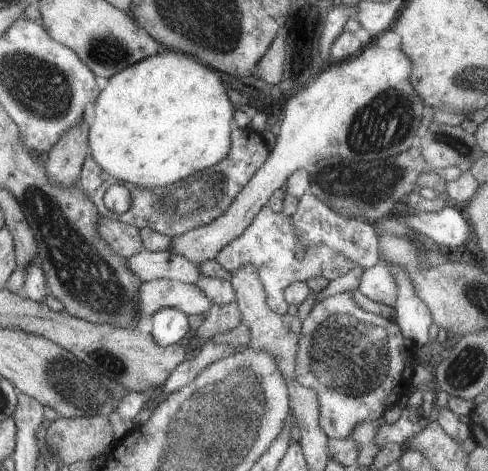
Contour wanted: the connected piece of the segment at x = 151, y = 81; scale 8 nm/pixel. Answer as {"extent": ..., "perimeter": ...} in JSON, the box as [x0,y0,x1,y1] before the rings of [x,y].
{"extent":[88,51,235,189],"perimeter":[[[159,51],[158,54],[138,61],[121,70],[120,73],[111,76],[108,79],[106,88],[99,92],[91,112],[91,122],[88,129],[91,157],[109,175],[142,188],[156,189],[166,185],[173,185],[175,182],[185,180],[186,177],[196,176],[201,170],[209,169],[228,157],[232,148],[232,114],[235,114],[235,112],[220,76],[212,68],[208,68],[208,65],[201,63],[199,60],[194,60],[194,57],[186,56],[180,51]]]}

